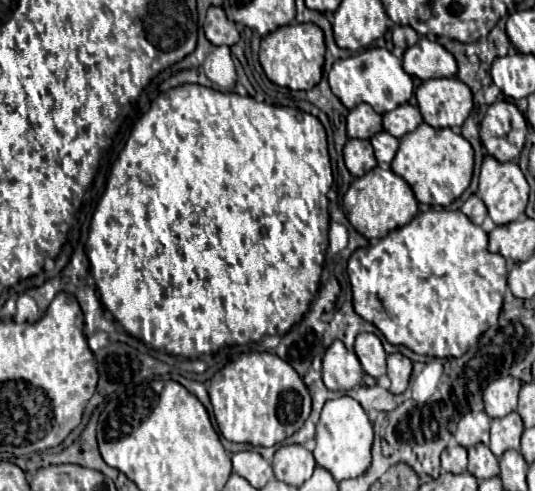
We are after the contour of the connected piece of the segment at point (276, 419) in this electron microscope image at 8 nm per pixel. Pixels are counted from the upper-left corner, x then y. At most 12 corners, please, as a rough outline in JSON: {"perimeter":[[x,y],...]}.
{"perimeter":[[244,353],[210,379],[228,441],[274,447],[312,399],[290,363]]}

